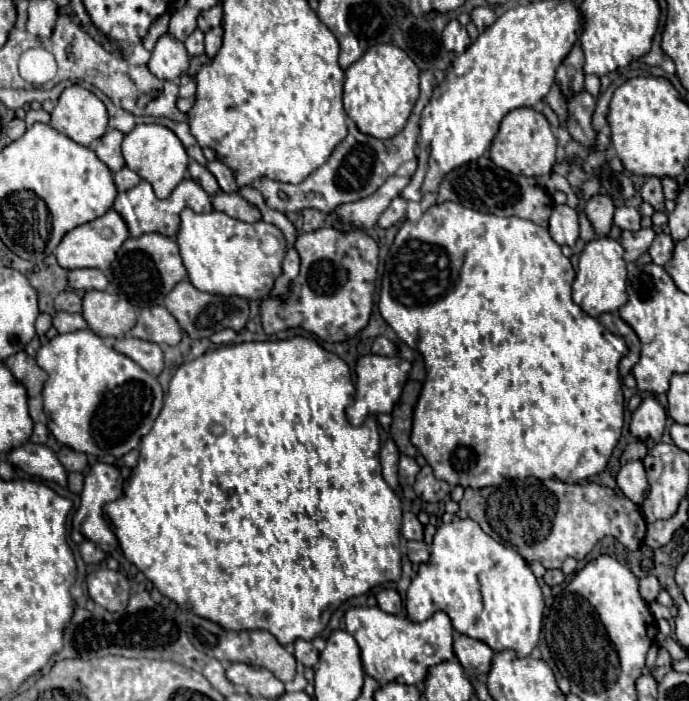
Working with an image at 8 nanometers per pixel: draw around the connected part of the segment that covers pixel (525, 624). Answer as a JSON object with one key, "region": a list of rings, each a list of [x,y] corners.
{"region":[[[457,516],[453,518],[453,522],[437,528],[437,534],[431,544],[431,558],[429,562],[419,566],[419,572],[407,590],[405,602],[407,616],[413,622],[423,622],[431,618],[437,610],[443,610],[449,614],[453,628],[459,634],[481,640],[495,652],[515,650],[519,658],[529,656],[539,642],[543,606],[543,594],[533,572],[529,570],[529,564],[521,556],[517,556],[513,548],[507,548],[501,542],[495,542],[489,534],[485,534],[475,520],[461,520]]]}

